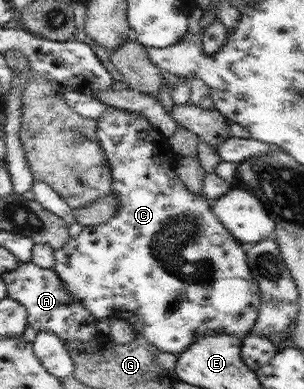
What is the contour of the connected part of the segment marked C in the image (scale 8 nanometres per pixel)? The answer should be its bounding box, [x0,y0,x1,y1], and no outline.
[53,106,259,354]

